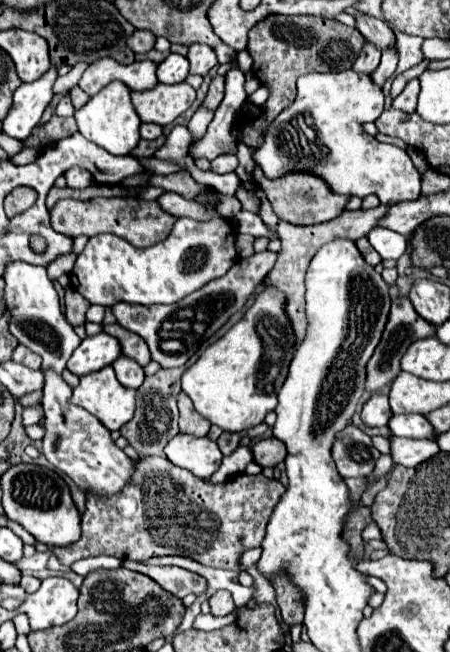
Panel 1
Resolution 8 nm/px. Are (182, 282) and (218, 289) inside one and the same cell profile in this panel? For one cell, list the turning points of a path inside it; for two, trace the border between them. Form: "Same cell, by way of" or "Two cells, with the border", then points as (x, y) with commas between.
Two cells, with the border (132, 303), (140, 305), (176, 303), (176, 301), (180, 301), (186, 295), (203, 287), (206, 283), (225, 275), (237, 263), (238, 258)

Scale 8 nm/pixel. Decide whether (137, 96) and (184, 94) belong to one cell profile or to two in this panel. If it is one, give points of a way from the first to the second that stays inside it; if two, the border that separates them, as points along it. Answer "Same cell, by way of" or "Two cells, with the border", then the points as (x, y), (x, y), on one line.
Same cell, by way of (156, 92), (171, 90)

